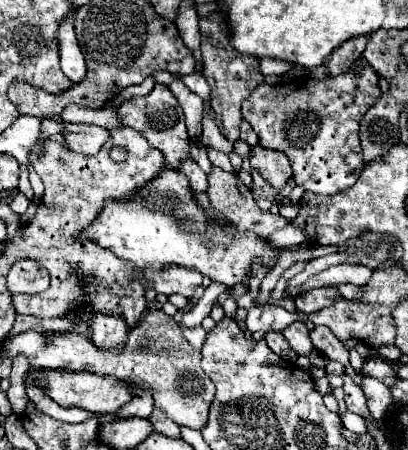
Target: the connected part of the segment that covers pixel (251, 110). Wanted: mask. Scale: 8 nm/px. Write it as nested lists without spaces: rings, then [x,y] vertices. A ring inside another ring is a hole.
[[[358,59],[356,65],[360,67],[358,75],[352,75],[348,71],[338,77],[304,79],[302,83],[286,83],[286,85],[262,83],[242,103],[242,117],[256,131],[260,145],[266,149],[284,153],[290,159],[294,183],[304,187],[306,191],[312,191],[318,195],[334,195],[338,191],[352,187],[358,181],[360,171],[366,167],[366,163],[362,159],[360,137],[358,137],[360,119],[376,103],[376,99],[382,95],[382,91],[378,89],[378,73],[368,65],[368,61]]]

